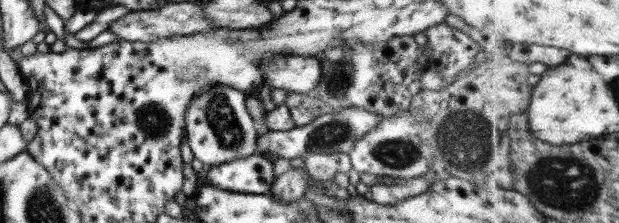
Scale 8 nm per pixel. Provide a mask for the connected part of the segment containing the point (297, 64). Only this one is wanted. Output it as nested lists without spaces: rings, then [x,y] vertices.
[[[278,54],[262,66],[265,84],[288,92],[307,94],[322,77],[321,63],[316,57]]]

